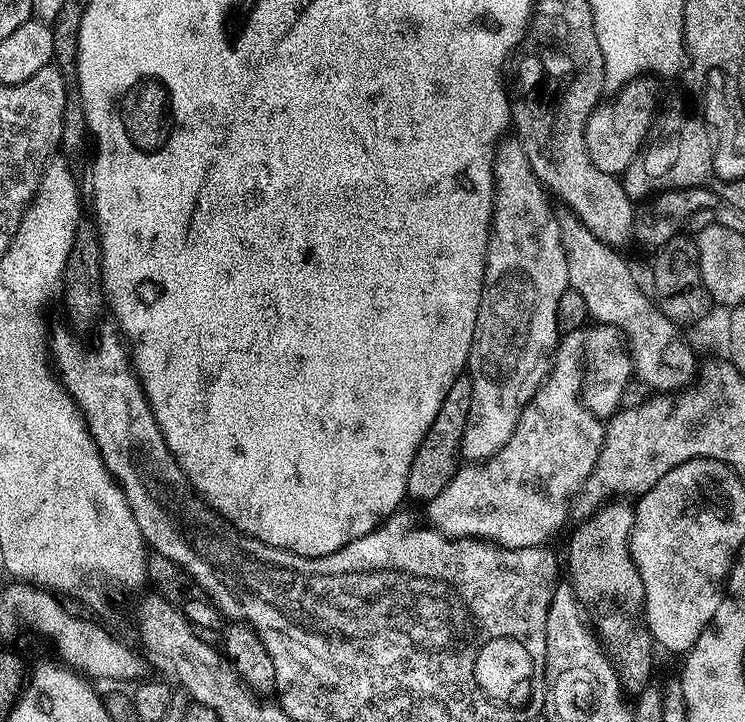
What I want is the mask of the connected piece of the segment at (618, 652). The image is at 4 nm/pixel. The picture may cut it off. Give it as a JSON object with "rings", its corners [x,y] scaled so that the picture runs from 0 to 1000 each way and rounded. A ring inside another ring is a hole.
{"rings":[[[832,690],[817,691],[801,704],[805,705],[792,711],[762,748],[765,807],[780,838],[792,845],[793,863],[821,910],[834,946],[844,960],[855,961],[877,940],[878,888],[864,855],[867,817],[862,812],[862,795],[856,795],[846,759],[854,711],[847,697]]]}

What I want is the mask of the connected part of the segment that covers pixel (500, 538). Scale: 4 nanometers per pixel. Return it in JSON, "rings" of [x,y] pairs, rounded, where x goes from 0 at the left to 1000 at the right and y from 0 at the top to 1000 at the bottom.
{"rings":[[[783,458],[753,464],[736,524],[703,564],[685,612],[643,645],[619,647],[599,679],[593,679],[588,690],[573,694],[574,715],[580,719],[576,722],[581,730],[600,742],[652,748],[674,759],[722,759],[734,755],[736,747],[761,723],[768,691],[780,686],[811,622],[812,583],[797,575],[781,553],[785,467]]]}

